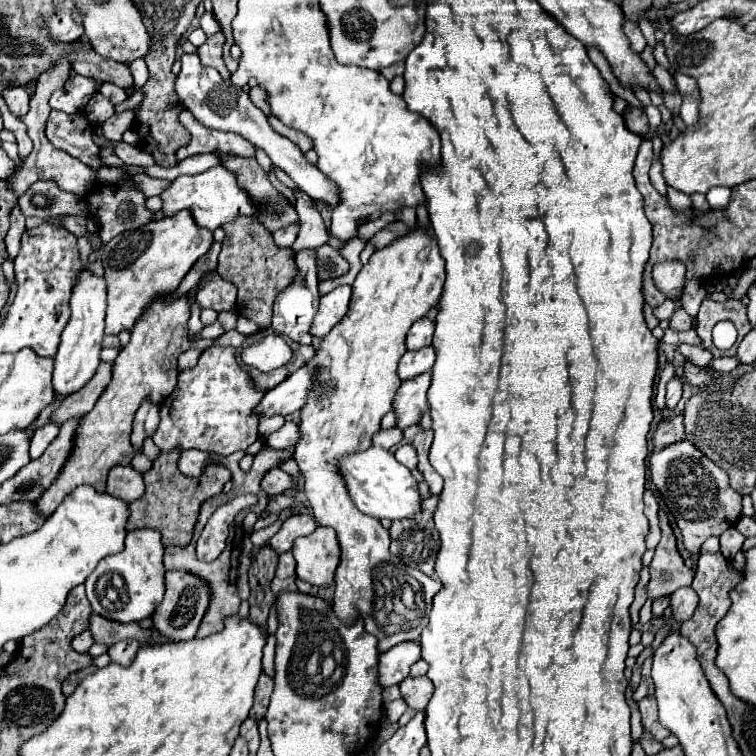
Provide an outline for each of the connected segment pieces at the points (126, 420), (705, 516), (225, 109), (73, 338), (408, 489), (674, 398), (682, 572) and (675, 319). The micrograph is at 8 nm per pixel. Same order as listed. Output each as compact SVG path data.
M162 295L160 299L154 299L148 309L136 319L130 331L130 343L120 349L114 361L110 383L96 401L94 409L82 417L74 433L74 451L70 451L70 457L64 463L66 467L60 469L54 483L34 503L42 517L48 517L78 485L92 485L98 493L104 493L108 471L116 465L130 465L134 457L134 451L130 447L134 413L144 399L150 397L152 403L162 403L162 399L166 399L166 395L174 391L178 377L178 355L188 349L188 339L182 339L180 347L170 347L170 335L178 325L186 327L188 319L190 299L186 299L186 295L170 299L168 303L166 295Z
M688 441L674 443L654 453L650 457L650 479L656 485L666 509L670 509L676 517L676 523L682 531L684 547L690 555L698 555L702 543L708 537L720 535L728 527L734 527L740 517L742 497L730 487L726 471L706 459Z
M184 53L180 75L176 77L176 91L178 91L178 97L184 101L186 109L192 111L194 117L202 125L206 125L210 129L218 129L218 131L234 131L234 133L242 135L244 139L248 139L252 145L264 149L266 155L272 159L272 163L276 167L280 167L310 199L322 201L330 207L336 207L340 203L338 185L332 179L328 179L322 171L318 171L318 167L312 165L304 157L304 153L298 149L296 143L278 135L270 127L266 115L250 101L248 93L244 93L240 87L234 87L232 81L224 81L218 75L218 71L214 71L210 67L202 67L196 53Z
M84 271L72 291L70 301L72 317L62 331L62 341L58 353L54 355L54 375L52 387L58 397L66 397L82 389L96 373L100 363L100 345L104 337L104 311L106 311L106 283L102 277Z
M370 447L366 451L346 453L338 459L338 473L344 479L352 503L364 515L370 515L374 519L404 519L418 513L420 497L416 481L410 469L396 461L392 451L386 451L382 447Z
M674 375L672 381L668 381L668 385L666 385L666 407L674 409L680 401L680 397L682 397L682 379Z
M664 511L660 515L660 529L662 539L654 551L654 559L650 563L650 583L648 583L648 599L660 599L666 595L672 595L680 587L688 587L694 579L694 571L690 571L684 565L684 559L680 557L676 549L676 537L670 529L668 517Z
M678 307L672 315L670 315L670 327L672 329L676 329L676 331L688 331L688 329L692 329L692 317L682 309L682 307Z

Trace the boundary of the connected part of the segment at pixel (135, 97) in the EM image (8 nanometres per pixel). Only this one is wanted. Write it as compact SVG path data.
M140 88L135 90L135 92L130 95L124 102L121 104L115 105L114 109L116 113L121 113L125 110L131 110L135 113L136 109L142 104L144 98L143 90Z

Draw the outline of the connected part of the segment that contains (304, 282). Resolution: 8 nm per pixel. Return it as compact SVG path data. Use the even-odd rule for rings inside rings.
M304 249L296 255L296 267L298 267L298 275L294 277L294 281L286 287L286 291L282 291L276 301L274 301L274 317L272 317L272 329L278 335L290 337L296 343L302 345L310 345L312 337L308 333L310 323L314 319L314 311L318 311L318 277L317 277L317 261L314 259L314 251L312 249Z

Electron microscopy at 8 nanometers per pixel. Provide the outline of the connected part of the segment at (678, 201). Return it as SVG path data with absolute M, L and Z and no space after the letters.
M668 187L668 201L670 201L670 207L672 207L674 211L686 213L686 211L692 209L690 197L688 197L688 195L682 195L680 191L674 191L672 187Z

